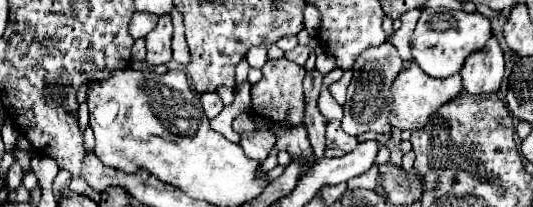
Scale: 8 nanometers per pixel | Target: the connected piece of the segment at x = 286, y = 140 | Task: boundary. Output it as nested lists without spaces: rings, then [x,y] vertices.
[[[281,124],[281,126],[285,126],[285,130],[277,132],[276,144],[268,157],[262,162],[258,170],[258,175],[262,172],[269,172],[271,169],[269,164],[277,164],[279,150],[287,150],[291,154],[291,158],[303,156],[307,160],[303,172],[307,172],[307,168],[315,160],[313,158],[313,148],[311,148],[309,138],[307,138],[305,124],[297,124],[297,126],[293,126],[293,124]]]

